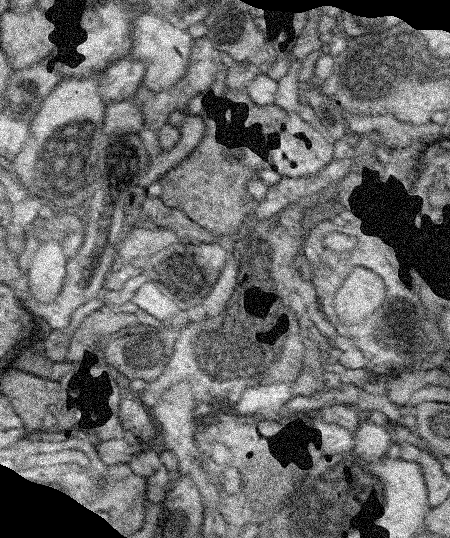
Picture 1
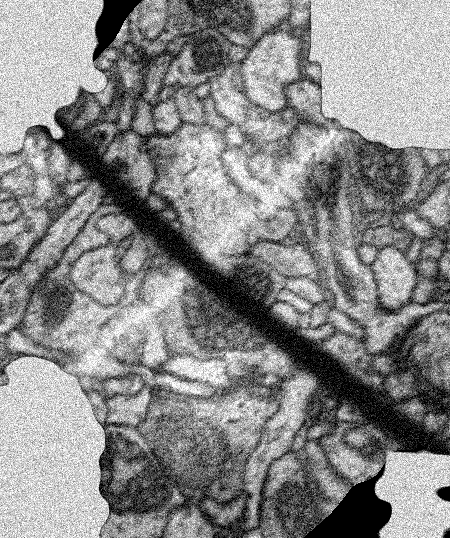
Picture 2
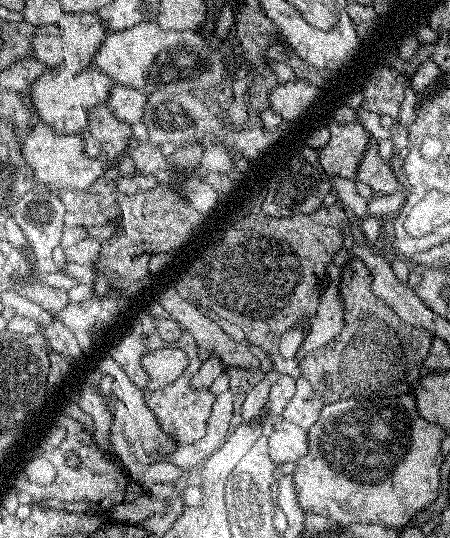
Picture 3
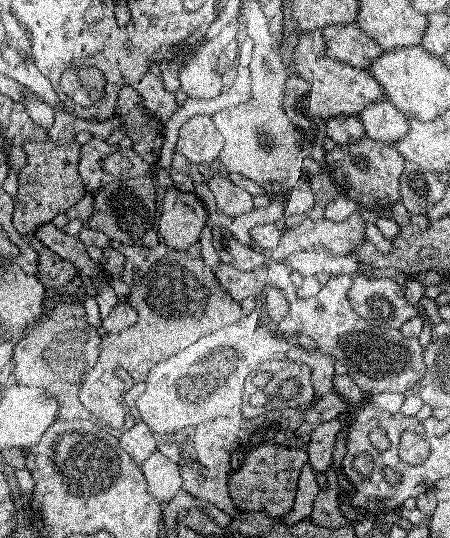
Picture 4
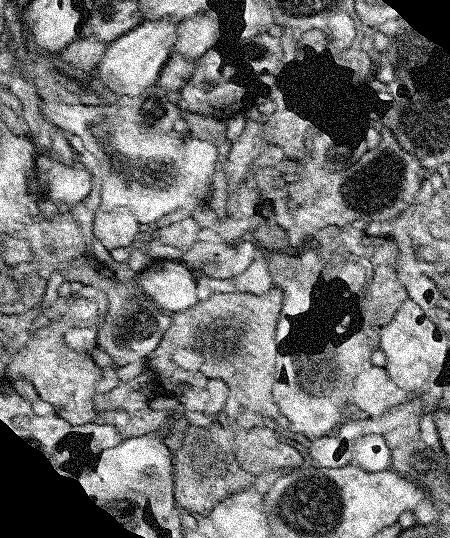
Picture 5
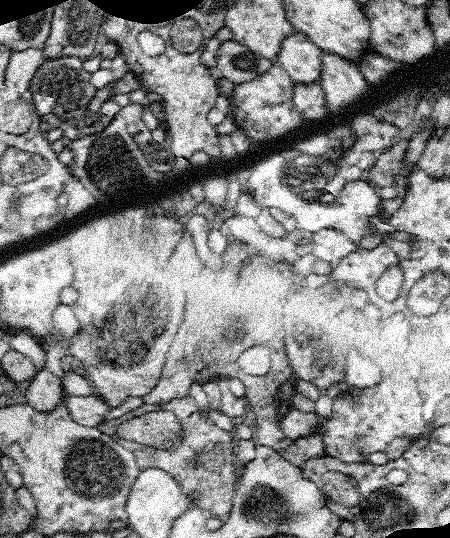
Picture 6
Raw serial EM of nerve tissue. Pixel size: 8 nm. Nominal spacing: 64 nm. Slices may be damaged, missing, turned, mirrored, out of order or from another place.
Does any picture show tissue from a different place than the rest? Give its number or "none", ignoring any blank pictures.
none

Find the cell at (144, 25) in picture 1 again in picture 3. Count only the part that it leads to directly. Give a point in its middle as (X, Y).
(58, 160)

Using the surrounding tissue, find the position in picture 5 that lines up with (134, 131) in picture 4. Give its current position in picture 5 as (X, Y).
(69, 273)

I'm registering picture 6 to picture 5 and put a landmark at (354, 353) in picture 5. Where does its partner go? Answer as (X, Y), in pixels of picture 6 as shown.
(95, 304)

